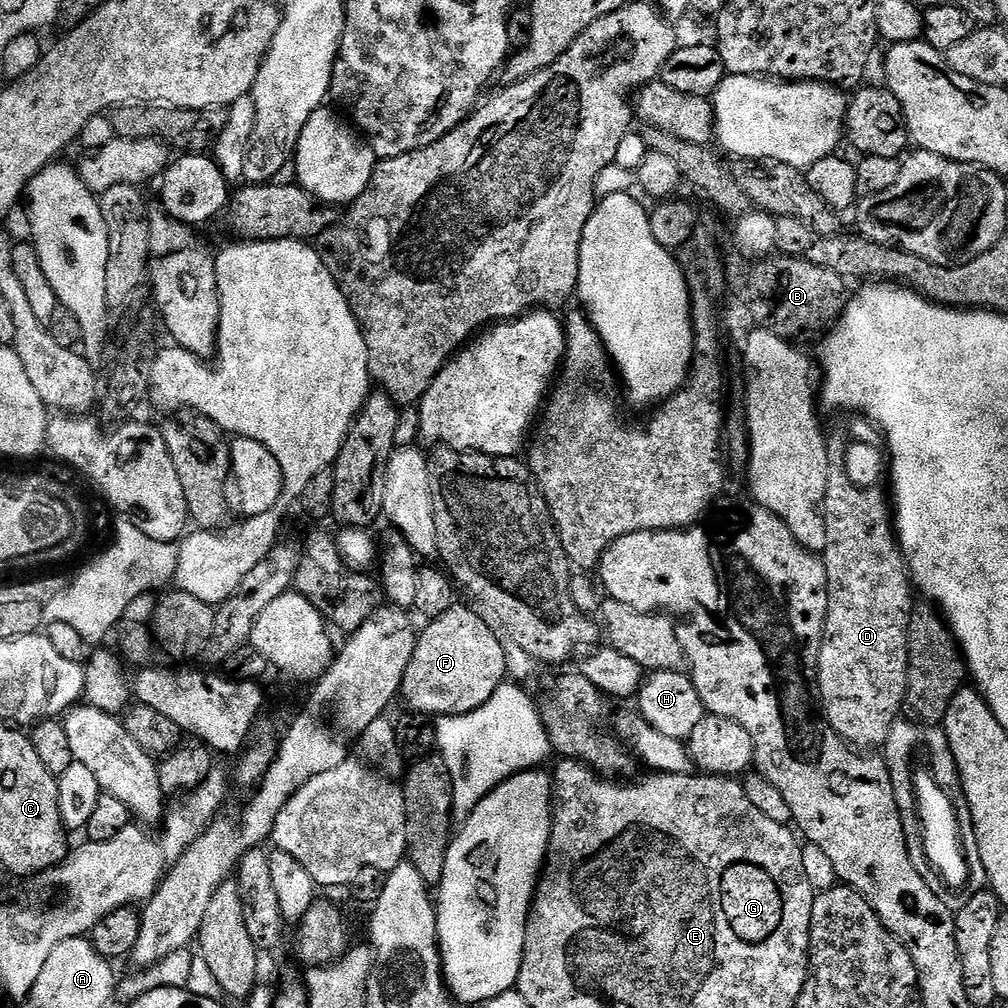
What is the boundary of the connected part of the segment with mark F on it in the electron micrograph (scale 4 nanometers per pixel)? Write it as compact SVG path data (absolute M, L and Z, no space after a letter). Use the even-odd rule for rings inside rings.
M457 602L453 608L446 610L446 614L429 619L427 623L425 623L428 625L425 626L424 632L422 628L422 631L419 633L419 635L417 635L416 649L410 658L410 662L406 666L406 674L404 675L404 680L400 684L402 700L405 700L405 702L412 707L409 709L411 709L413 713L429 718L439 718L442 716L461 716L467 712L478 710L478 706L482 706L486 702L490 702L490 698L494 694L494 690L498 690L498 686L502 683L505 683L506 677L508 676L508 653L506 651L505 641L503 639L500 641L499 638L496 637L497 629L495 627L492 629L491 626L488 625L487 622L475 612L477 609L475 607L472 608L467 608L467 606L464 605L464 602Z

